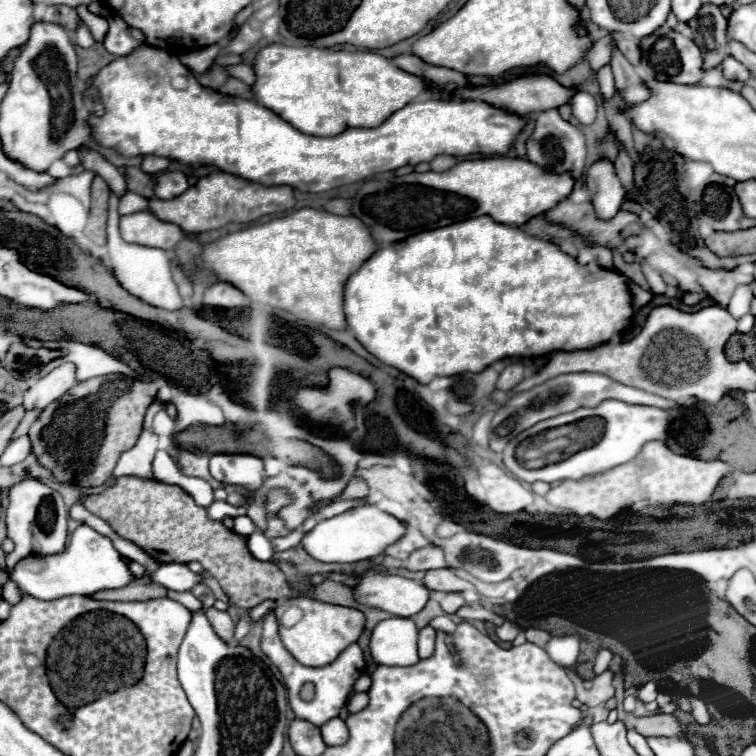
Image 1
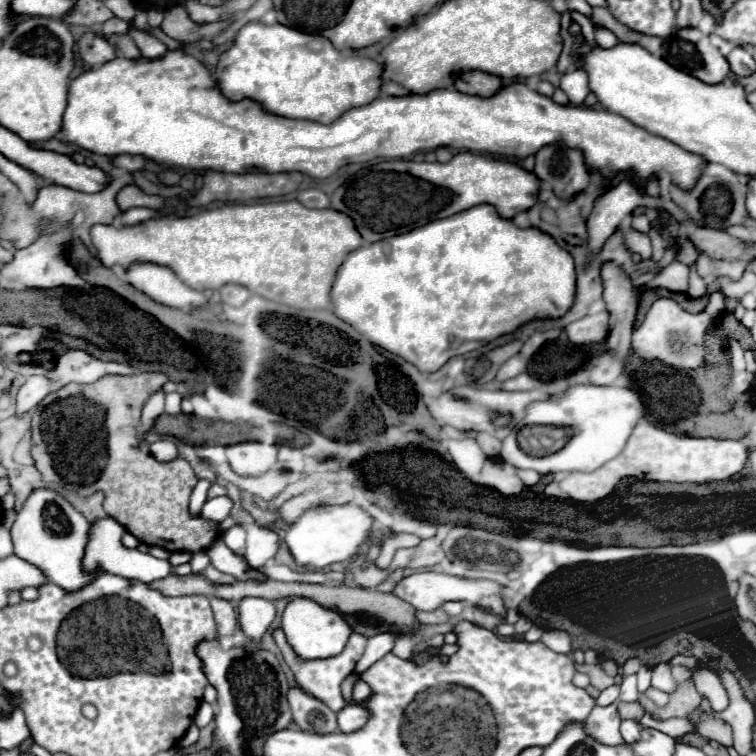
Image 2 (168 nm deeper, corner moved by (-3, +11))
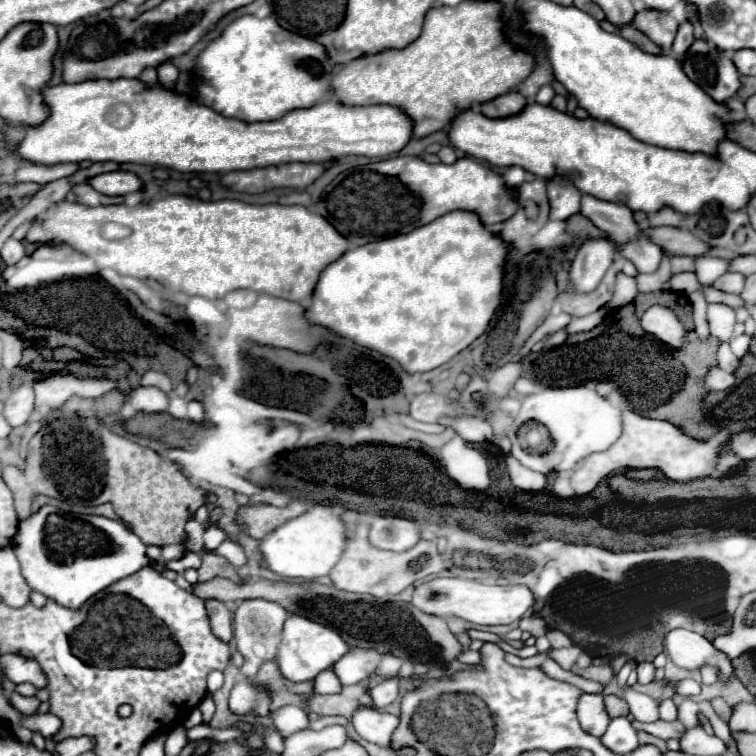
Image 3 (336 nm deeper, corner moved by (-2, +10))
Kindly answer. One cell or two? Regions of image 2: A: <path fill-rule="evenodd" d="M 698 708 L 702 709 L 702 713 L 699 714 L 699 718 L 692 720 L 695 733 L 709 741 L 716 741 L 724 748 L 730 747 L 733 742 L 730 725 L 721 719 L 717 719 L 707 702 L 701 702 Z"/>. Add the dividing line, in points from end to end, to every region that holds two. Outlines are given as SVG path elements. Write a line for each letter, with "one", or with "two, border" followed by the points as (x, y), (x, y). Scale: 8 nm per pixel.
A: one

